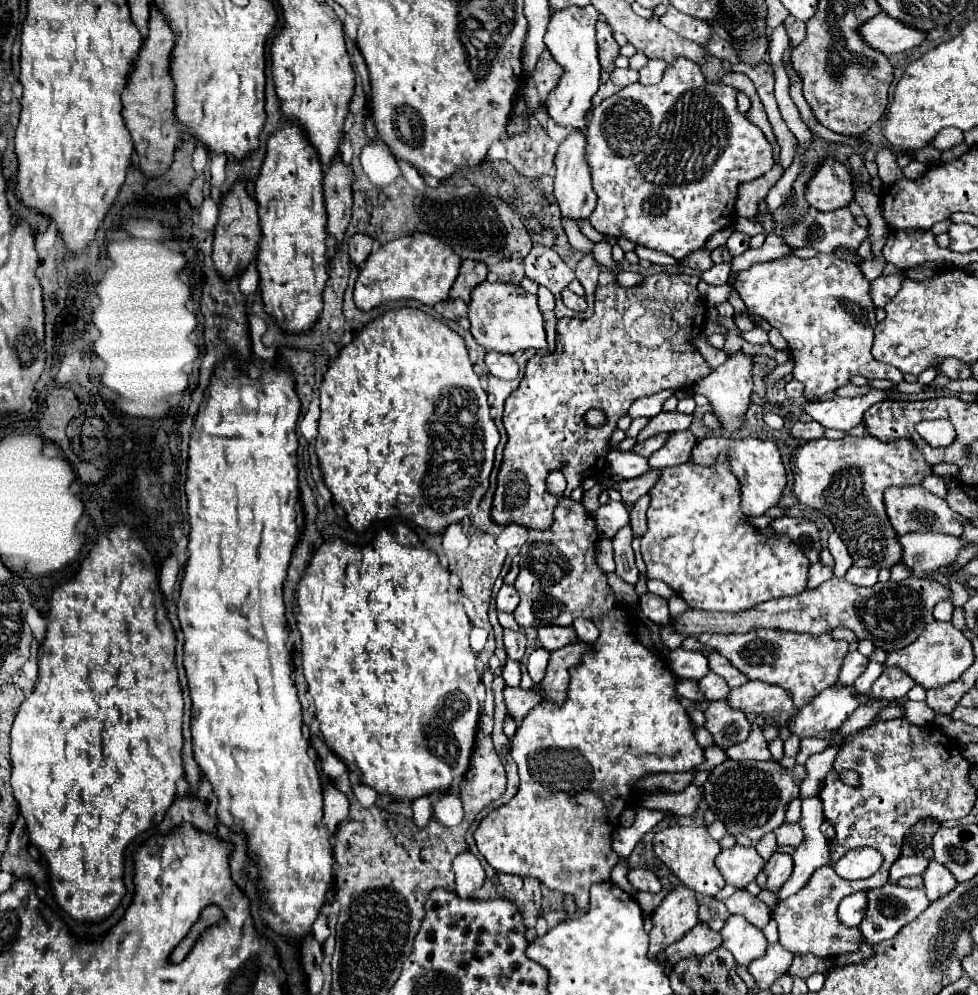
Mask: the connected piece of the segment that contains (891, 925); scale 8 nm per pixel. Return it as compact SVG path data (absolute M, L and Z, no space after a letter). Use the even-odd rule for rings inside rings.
M886 883L884 887L872 889L868 893L868 907L866 907L866 915L860 923L860 931L868 943L872 943L872 945L882 943L886 939L892 939L904 925L914 921L928 905L930 905L930 901L926 899L924 889L906 889L906 887Z

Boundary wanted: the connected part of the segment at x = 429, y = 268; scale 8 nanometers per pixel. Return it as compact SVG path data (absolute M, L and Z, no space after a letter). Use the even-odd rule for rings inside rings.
M412 233L398 237L380 245L378 251L370 253L366 263L360 265L360 275L354 287L354 301L362 311L370 311L396 299L416 299L424 305L436 305L438 301L448 299L450 287L458 277L460 263L462 259L454 255L454 249L440 239L434 239L434 235Z

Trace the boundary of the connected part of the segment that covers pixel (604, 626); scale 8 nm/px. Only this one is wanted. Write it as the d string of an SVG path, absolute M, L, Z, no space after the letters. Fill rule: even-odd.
M614 605L614 609L604 615L600 621L594 619L594 623L600 627L600 637L590 643L588 651L584 653L582 661L578 667L570 669L570 687L568 687L568 699L562 707L554 707L552 703L540 703L538 707L534 707L534 711L530 711L524 721L520 723L516 735L512 737L512 759L518 765L518 775L520 775L520 787L518 793L502 807L490 811L478 825L476 833L474 833L474 841L478 845L478 851L482 853L482 857L500 873L512 873L512 875L522 875L522 877L534 877L540 879L540 883L544 883L548 889L552 891L560 891L566 895L576 897L578 907L586 909L588 907L588 891L594 883L606 883L610 881L610 871L614 869L618 855L612 851L610 847L610 837L606 837L606 827L616 827L618 825L618 815L620 811L626 807L630 798L638 797L635 794L630 795L632 783L644 775L644 773L678 773L678 771L690 771L694 765L700 765L704 761L704 753L702 747L698 745L696 737L694 737L694 727L690 723L690 717L686 713L686 709L680 705L678 701L678 693L676 693L676 683L680 677L676 677L670 669L664 657L652 653L638 637L634 625L632 625L632 617L626 609L622 609L620 605Z

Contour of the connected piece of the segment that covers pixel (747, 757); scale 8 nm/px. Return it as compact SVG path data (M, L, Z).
M752 725L752 733L744 743L728 747L726 759L730 759L730 761L766 761L766 759L770 759L770 751L762 737L760 727Z

